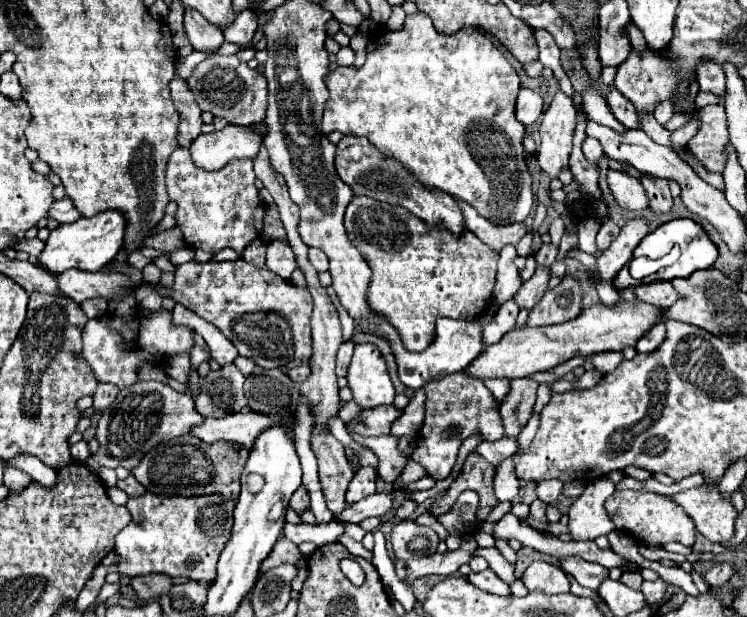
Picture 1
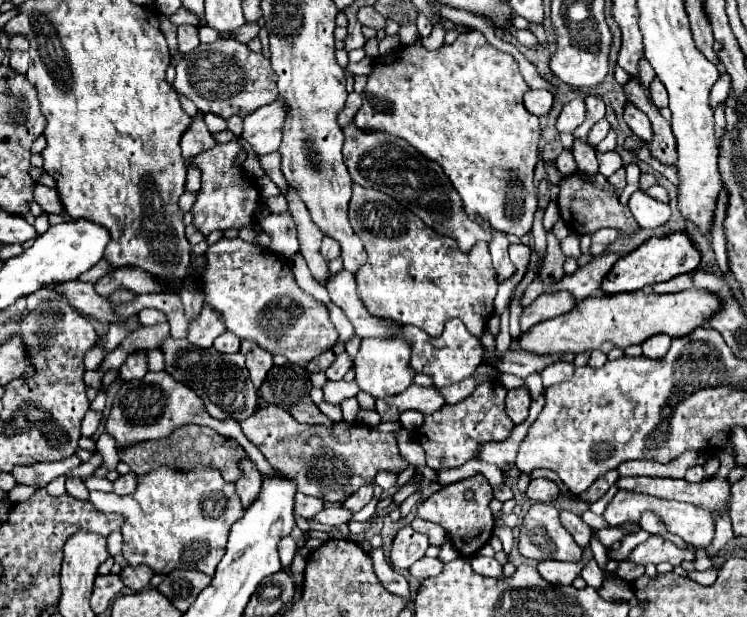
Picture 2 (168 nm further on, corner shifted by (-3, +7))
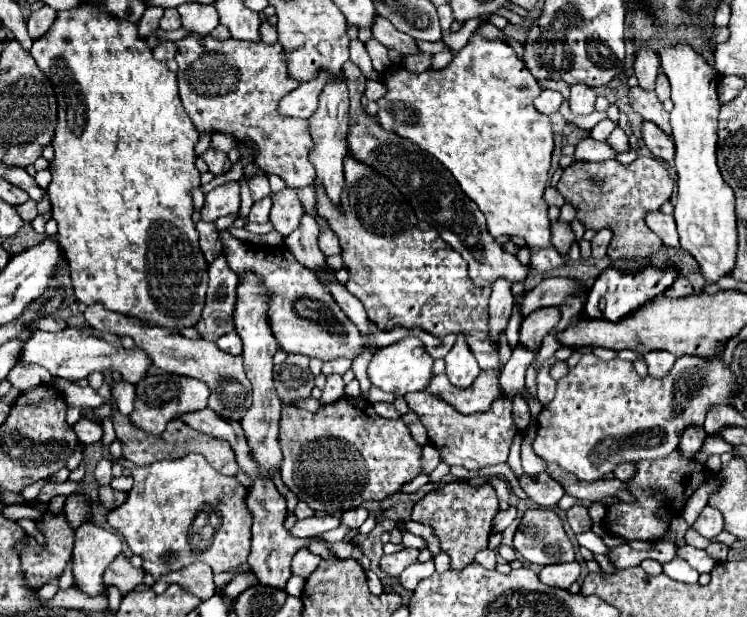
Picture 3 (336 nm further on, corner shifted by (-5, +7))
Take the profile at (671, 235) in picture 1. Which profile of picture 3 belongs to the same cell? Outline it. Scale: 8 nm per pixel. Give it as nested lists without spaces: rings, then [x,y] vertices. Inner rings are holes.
[[[648,266],[642,272],[636,274],[628,274],[628,272],[620,272],[616,268],[608,268],[604,270],[592,284],[588,296],[586,296],[586,306],[582,316],[588,316],[592,320],[622,320],[624,316],[636,312],[636,308],[644,306],[646,302],[654,300],[658,294],[662,294],[674,280],[678,278],[676,268],[656,268],[656,266]]]

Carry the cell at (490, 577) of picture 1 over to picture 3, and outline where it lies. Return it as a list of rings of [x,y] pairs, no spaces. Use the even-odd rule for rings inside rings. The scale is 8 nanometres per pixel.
[[[482,550],[476,554],[476,562],[482,564],[484,568],[492,570],[496,566],[496,552],[494,550]]]

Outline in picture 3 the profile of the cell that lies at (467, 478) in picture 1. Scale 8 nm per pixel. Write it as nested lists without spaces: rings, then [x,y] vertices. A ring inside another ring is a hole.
[[[448,482],[424,498],[420,498],[412,508],[412,520],[426,524],[434,530],[434,536],[440,540],[442,552],[450,556],[450,568],[462,570],[464,566],[474,562],[474,554],[488,546],[492,534],[492,518],[498,512],[498,496],[492,486],[484,484],[480,488],[472,488],[466,482]]]

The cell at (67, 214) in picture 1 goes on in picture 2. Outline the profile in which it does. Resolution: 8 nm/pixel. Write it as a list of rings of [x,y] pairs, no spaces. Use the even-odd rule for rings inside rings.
[[[38,184],[34,188],[34,200],[48,212],[48,214],[64,214],[62,208],[62,200],[58,196],[58,192],[54,188],[46,188],[42,184]]]

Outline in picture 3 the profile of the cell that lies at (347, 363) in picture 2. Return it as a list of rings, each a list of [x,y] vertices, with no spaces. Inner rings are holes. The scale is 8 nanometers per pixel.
[[[334,374],[334,376],[328,376],[326,378],[326,386],[322,388],[322,402],[326,402],[326,404],[330,404],[330,402],[334,402],[336,398],[340,398],[344,394],[344,380],[342,380],[342,376],[338,376],[338,374]]]

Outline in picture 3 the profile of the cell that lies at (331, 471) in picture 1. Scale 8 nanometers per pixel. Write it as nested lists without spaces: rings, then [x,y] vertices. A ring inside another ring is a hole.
[[[288,356],[280,366],[274,368],[276,392],[282,402],[292,402],[300,398],[308,398],[314,388],[314,374],[308,368],[308,358],[304,356]]]

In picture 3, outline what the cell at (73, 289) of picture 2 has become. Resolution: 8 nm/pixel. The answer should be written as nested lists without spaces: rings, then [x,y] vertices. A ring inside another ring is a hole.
[[[92,304],[84,312],[86,322],[102,332],[112,332],[112,334],[128,334],[140,348],[144,348],[150,356],[154,366],[180,374],[180,376],[190,376],[196,380],[202,380],[208,384],[212,392],[212,410],[218,412],[224,418],[230,420],[240,420],[244,412],[252,406],[252,386],[250,380],[246,378],[244,366],[242,366],[242,356],[232,356],[222,352],[214,342],[206,340],[188,340],[178,334],[170,334],[166,328],[156,328],[156,326],[146,326],[136,318],[128,318],[116,312],[106,310],[102,304]]]

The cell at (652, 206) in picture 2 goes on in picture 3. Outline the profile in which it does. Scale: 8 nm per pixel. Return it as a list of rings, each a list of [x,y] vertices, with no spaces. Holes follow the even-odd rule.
[[[652,212],[646,216],[646,224],[652,232],[656,232],[666,246],[678,246],[678,232],[676,232],[676,222],[674,216],[662,214],[662,212]]]

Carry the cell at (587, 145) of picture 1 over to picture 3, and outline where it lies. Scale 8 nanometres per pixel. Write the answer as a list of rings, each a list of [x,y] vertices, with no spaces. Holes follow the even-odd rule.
[[[606,118],[606,120],[602,120],[600,124],[596,124],[596,126],[592,128],[590,136],[592,136],[594,140],[606,140],[606,138],[612,134],[614,128],[616,128],[616,124],[614,124],[610,118]]]

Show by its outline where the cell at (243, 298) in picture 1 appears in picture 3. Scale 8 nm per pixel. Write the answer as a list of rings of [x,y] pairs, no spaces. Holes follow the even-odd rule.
[[[220,232],[220,238],[224,242],[224,254],[228,258],[230,268],[242,278],[246,272],[256,272],[258,276],[264,278],[264,286],[268,290],[272,290],[272,300],[270,300],[270,326],[272,332],[278,340],[278,344],[290,352],[290,354],[304,354],[310,358],[320,358],[320,360],[334,360],[334,358],[350,358],[354,360],[362,348],[364,348],[364,338],[360,336],[360,332],[356,332],[356,326],[352,324],[352,320],[348,320],[348,316],[344,316],[344,312],[340,310],[340,306],[336,304],[336,300],[332,298],[332,294],[320,284],[320,280],[316,280],[314,272],[308,272],[308,268],[304,268],[302,264],[296,264],[296,258],[292,256],[292,252],[288,252],[288,248],[284,246],[276,246],[276,248],[268,248],[268,246],[256,246],[256,244],[246,244],[240,242],[238,238],[234,238],[230,232]]]

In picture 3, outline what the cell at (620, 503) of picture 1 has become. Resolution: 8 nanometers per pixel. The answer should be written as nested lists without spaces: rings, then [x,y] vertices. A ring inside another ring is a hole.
[[[706,506],[702,510],[702,514],[698,516],[698,520],[694,522],[692,528],[696,532],[700,532],[704,538],[712,540],[712,538],[716,538],[724,530],[724,516],[722,516],[722,512],[718,508]]]

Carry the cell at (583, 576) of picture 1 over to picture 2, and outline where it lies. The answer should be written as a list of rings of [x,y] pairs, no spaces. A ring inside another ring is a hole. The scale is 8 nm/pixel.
[[[544,502],[532,504],[522,518],[518,548],[526,558],[532,560],[582,560],[582,548],[574,544],[570,532],[560,524],[558,510]]]

